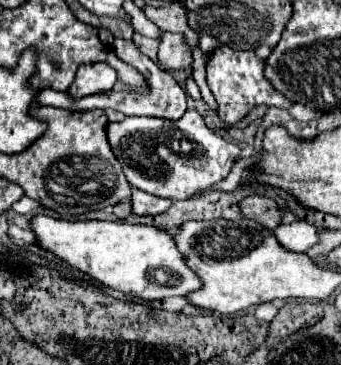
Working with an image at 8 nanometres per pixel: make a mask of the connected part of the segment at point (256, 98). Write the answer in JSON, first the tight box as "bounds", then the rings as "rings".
{"bounds":[207,47,293,125],"rings":[[[231,47],[213,49],[209,53],[209,61],[207,61],[207,85],[219,103],[217,113],[221,117],[221,121],[227,125],[243,121],[247,117],[247,113],[253,111],[257,105],[279,107],[279,109],[289,109],[293,105],[265,77],[265,59],[257,57],[255,51],[237,51]]]}

